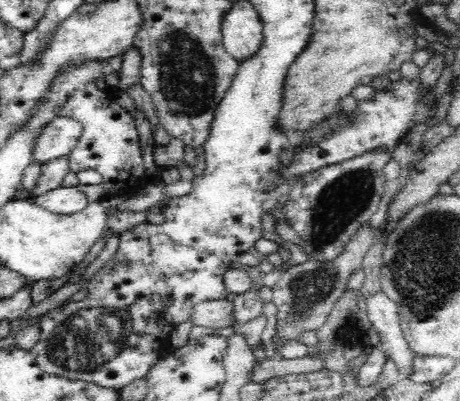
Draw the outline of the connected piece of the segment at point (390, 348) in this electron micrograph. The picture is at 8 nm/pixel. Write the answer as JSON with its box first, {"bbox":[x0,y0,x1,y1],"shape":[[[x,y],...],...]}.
{"bbox":[366,291,415,378],"shape":[[[382,291],[371,293],[366,299],[367,315],[379,333],[379,345],[399,370],[400,378],[412,377],[415,355],[401,330],[397,303]]]}

